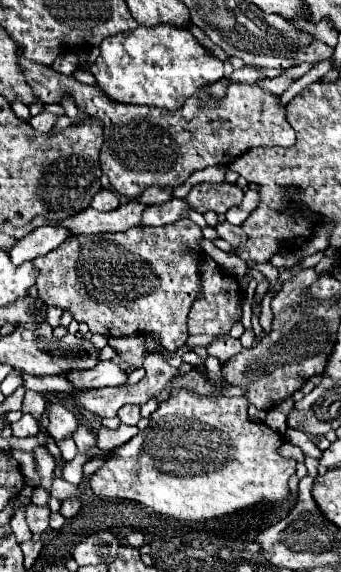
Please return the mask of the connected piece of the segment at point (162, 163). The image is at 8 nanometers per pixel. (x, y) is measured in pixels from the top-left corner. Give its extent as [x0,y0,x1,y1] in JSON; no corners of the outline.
[18,54,296,198]

